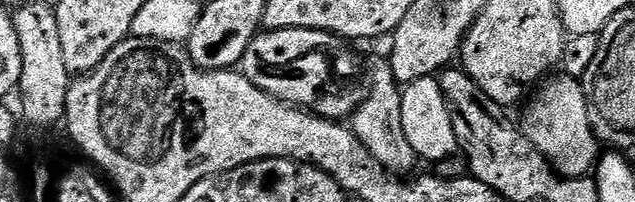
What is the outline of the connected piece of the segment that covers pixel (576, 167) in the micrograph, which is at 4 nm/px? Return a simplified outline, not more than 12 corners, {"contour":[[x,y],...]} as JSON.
{"contour":[[548,78],[521,130],[564,179],[594,168],[601,144],[582,82]]}

